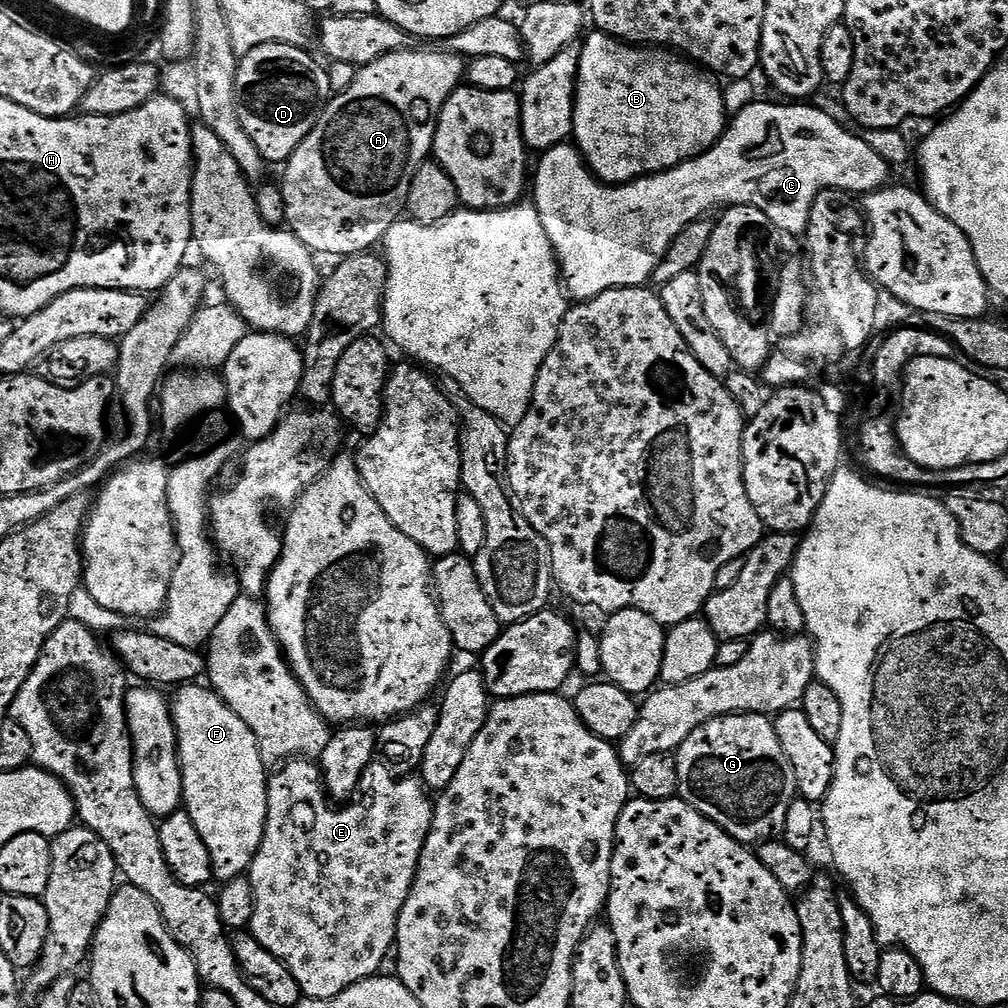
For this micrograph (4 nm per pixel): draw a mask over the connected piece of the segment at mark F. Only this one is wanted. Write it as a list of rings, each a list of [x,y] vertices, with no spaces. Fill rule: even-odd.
[[[200,682],[183,685],[177,692],[171,710],[184,787],[182,808],[190,814],[206,850],[210,850],[213,877],[220,882],[233,880],[251,869],[258,846],[262,846],[270,776],[250,726],[222,702],[217,692]]]

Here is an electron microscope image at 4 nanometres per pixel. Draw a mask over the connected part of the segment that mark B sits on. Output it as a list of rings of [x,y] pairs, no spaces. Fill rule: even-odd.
[[[592,30],[587,33],[583,37],[582,43],[579,45],[580,49],[580,65],[578,66],[578,74],[576,75],[576,105],[574,106],[574,110],[572,111],[572,134],[571,139],[574,141],[574,147],[577,151],[580,152],[581,159],[584,160],[585,164],[587,164],[589,170],[592,171],[593,175],[597,177],[603,184],[629,184],[632,180],[641,180],[644,176],[650,176],[653,172],[664,172],[668,168],[673,168],[674,166],[678,166],[682,162],[686,162],[687,160],[693,160],[695,156],[700,156],[705,152],[707,148],[712,147],[713,144],[716,143],[716,139],[718,139],[722,133],[724,133],[725,127],[730,119],[730,113],[727,108],[724,107],[724,93],[722,91],[721,85],[716,85],[717,81],[713,79],[711,75],[703,67],[697,66],[693,61],[685,58],[683,55],[677,54],[672,50],[665,50],[660,46],[637,46],[635,44],[629,44],[625,41],[618,40],[614,36],[608,36],[605,32],[599,30]]]

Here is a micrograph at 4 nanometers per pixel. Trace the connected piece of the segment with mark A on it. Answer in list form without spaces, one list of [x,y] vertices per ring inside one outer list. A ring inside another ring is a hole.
[[[412,46],[403,52],[391,52],[374,62],[363,65],[357,71],[352,85],[346,90],[335,93],[331,97],[333,100],[330,101],[331,99],[329,99],[323,105],[320,115],[316,117],[314,130],[310,130],[310,134],[306,134],[306,138],[300,143],[298,150],[294,150],[294,154],[282,168],[282,171],[284,171],[284,180],[282,179],[284,218],[287,227],[313,254],[325,252],[328,256],[336,256],[335,258],[357,256],[359,252],[375,249],[383,241],[386,230],[390,230],[390,226],[394,226],[394,222],[405,215],[408,206],[408,195],[410,194],[410,182],[414,178],[418,166],[426,163],[432,152],[432,143],[436,137],[436,120],[440,117],[442,106],[448,101],[448,96],[451,92],[455,92],[457,88],[461,87],[465,76],[465,57],[457,56],[455,52],[447,50],[441,50],[441,52],[419,52],[415,46]]]

